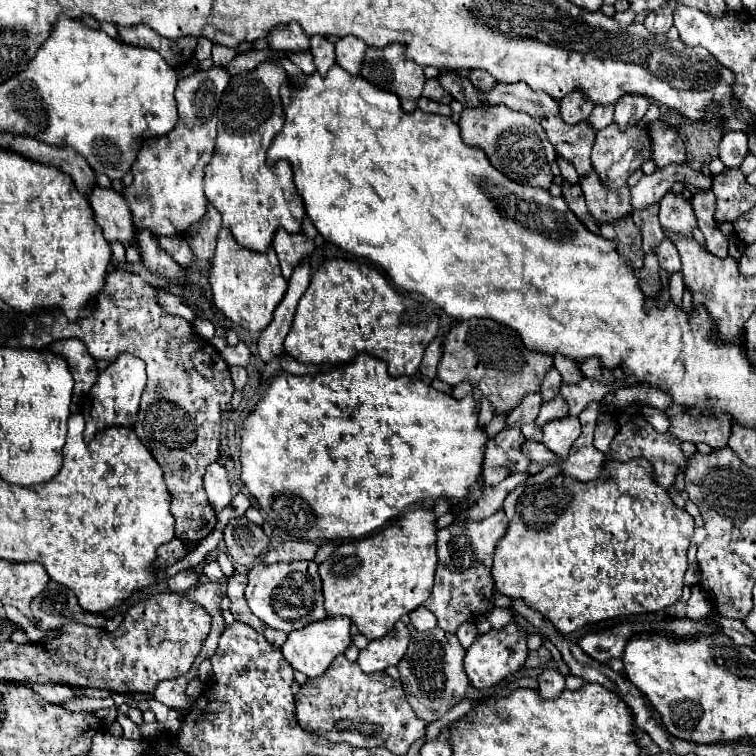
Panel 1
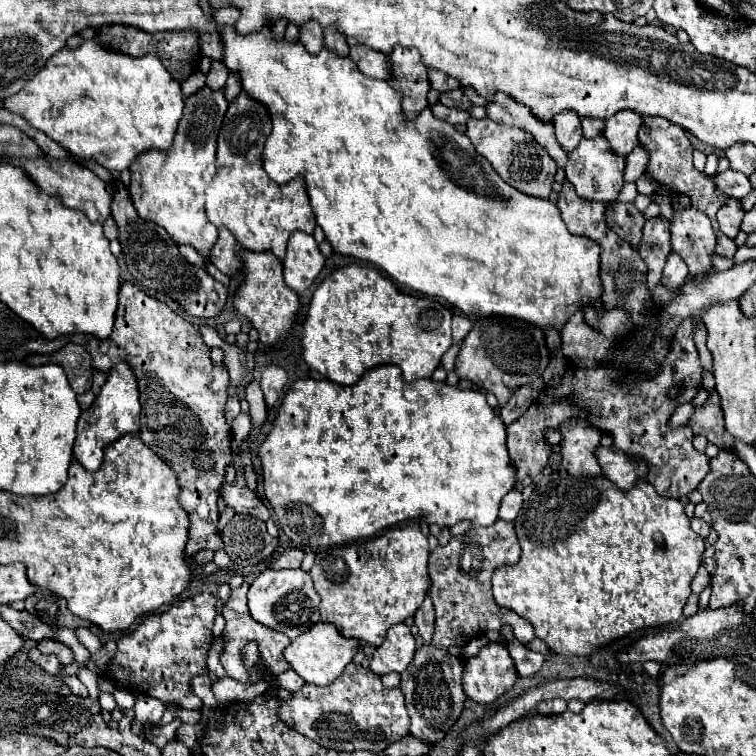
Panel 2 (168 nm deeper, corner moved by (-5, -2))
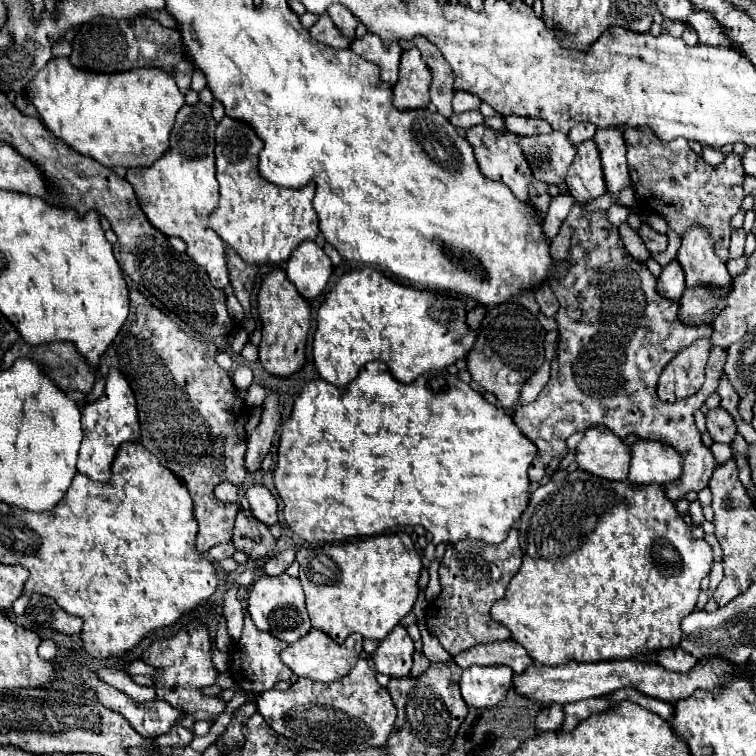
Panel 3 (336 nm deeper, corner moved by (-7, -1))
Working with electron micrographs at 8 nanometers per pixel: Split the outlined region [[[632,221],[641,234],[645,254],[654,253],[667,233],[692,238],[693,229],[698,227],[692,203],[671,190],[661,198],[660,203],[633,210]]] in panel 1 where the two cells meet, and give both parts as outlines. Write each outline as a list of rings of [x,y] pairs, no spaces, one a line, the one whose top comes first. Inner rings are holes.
[[[669,190],[658,204],[660,206],[658,219],[662,231],[692,238],[693,229],[698,227],[692,203],[682,194],[676,195]]]
[[[659,204],[650,205],[646,209],[633,210],[632,221],[641,234],[645,254],[654,253],[656,247],[666,238],[667,233],[662,231],[659,223],[659,210]]]

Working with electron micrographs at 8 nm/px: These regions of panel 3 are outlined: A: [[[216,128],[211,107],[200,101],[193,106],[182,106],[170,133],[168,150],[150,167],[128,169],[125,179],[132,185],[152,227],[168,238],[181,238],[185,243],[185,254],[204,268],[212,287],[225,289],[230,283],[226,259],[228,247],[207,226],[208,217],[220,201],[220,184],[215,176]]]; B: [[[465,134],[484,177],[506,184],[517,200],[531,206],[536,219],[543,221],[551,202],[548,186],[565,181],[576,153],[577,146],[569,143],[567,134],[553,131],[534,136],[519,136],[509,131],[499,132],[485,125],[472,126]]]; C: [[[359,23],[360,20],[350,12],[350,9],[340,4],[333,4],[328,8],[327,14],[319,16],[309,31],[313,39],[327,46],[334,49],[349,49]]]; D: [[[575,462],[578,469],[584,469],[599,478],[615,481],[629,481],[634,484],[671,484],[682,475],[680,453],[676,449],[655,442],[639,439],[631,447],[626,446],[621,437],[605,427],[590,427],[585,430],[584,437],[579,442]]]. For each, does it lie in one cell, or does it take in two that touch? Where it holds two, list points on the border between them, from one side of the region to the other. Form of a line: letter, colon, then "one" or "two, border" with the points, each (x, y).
A: one
B: two, border (516, 135), (515, 142), (528, 164), (531, 175), (538, 182), (542, 182), (547, 186)
C: two, border (327, 12), (333, 23), (345, 35), (353, 38)
D: two, border (630, 447), (629, 464), (629, 480)

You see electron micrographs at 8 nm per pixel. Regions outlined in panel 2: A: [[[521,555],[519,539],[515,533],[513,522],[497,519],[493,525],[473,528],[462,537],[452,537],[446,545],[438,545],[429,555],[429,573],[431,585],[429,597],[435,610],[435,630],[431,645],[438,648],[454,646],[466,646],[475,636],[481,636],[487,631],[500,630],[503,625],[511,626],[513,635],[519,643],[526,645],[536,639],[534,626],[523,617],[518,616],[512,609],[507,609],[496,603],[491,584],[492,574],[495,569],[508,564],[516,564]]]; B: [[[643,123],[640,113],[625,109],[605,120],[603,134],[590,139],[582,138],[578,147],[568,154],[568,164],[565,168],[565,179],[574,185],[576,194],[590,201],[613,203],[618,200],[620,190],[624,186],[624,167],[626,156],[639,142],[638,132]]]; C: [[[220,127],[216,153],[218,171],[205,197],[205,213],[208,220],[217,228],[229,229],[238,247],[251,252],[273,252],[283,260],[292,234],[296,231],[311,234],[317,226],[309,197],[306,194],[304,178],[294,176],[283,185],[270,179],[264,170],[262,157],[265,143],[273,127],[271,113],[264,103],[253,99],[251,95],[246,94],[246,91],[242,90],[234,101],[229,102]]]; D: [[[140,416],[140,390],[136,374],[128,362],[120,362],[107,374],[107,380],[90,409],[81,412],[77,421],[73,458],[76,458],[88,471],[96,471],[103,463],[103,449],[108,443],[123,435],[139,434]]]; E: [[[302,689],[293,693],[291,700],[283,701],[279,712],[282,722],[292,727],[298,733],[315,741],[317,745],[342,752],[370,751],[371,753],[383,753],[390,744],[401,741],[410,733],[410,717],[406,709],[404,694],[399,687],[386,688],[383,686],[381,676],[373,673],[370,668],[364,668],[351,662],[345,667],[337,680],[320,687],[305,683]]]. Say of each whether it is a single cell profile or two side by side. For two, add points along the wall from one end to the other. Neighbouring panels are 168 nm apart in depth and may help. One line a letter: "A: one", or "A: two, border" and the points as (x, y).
A: one
B: two, border (603, 133), (609, 141), (610, 147), (615, 152), (625, 156)
C: one
D: one
E: one

